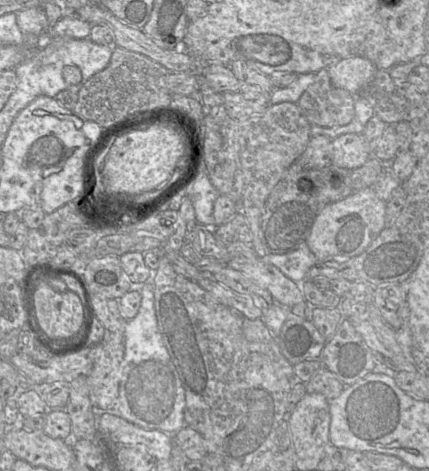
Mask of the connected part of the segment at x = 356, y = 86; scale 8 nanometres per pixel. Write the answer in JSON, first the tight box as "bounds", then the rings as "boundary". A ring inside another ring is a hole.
{"bounds":[327,57,376,96],"boundary":[[[348,57],[330,65],[327,71],[333,86],[356,96],[374,76],[376,67],[366,58]]]}

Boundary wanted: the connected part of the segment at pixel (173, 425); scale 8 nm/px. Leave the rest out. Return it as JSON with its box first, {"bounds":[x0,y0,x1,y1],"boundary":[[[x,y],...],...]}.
{"bounds":[98,282,186,435],"boundary":[[[145,282],[140,293],[141,305],[138,313],[134,318],[128,320],[123,335],[124,357],[120,364],[118,398],[111,410],[98,411],[98,413],[111,412],[143,429],[158,430],[168,435],[175,435],[186,425],[184,421],[185,392],[158,328],[152,283]]]}

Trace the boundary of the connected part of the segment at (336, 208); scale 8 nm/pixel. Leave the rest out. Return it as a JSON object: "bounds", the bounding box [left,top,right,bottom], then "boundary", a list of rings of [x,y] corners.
{"bounds":[305,187,385,261],"boundary":[[[372,187],[353,192],[322,208],[314,218],[305,240],[317,261],[329,257],[351,258],[361,254],[385,227],[385,204]]]}

